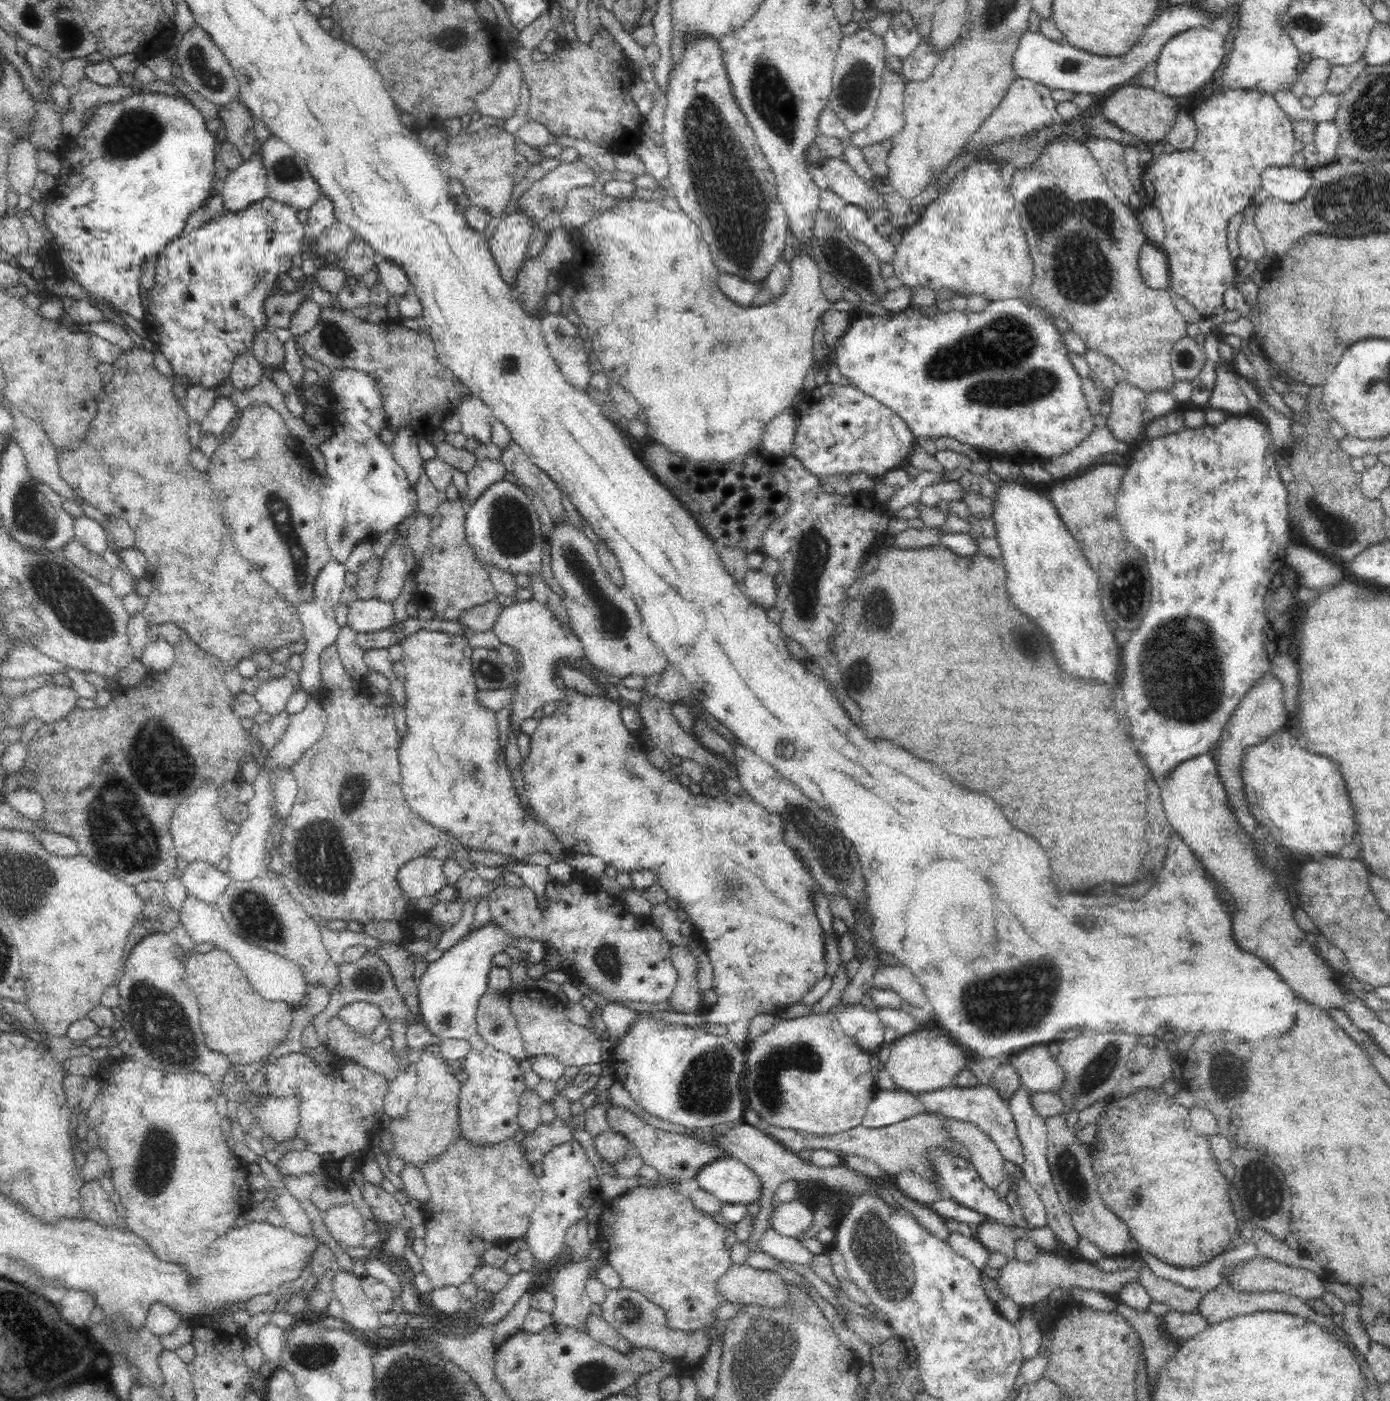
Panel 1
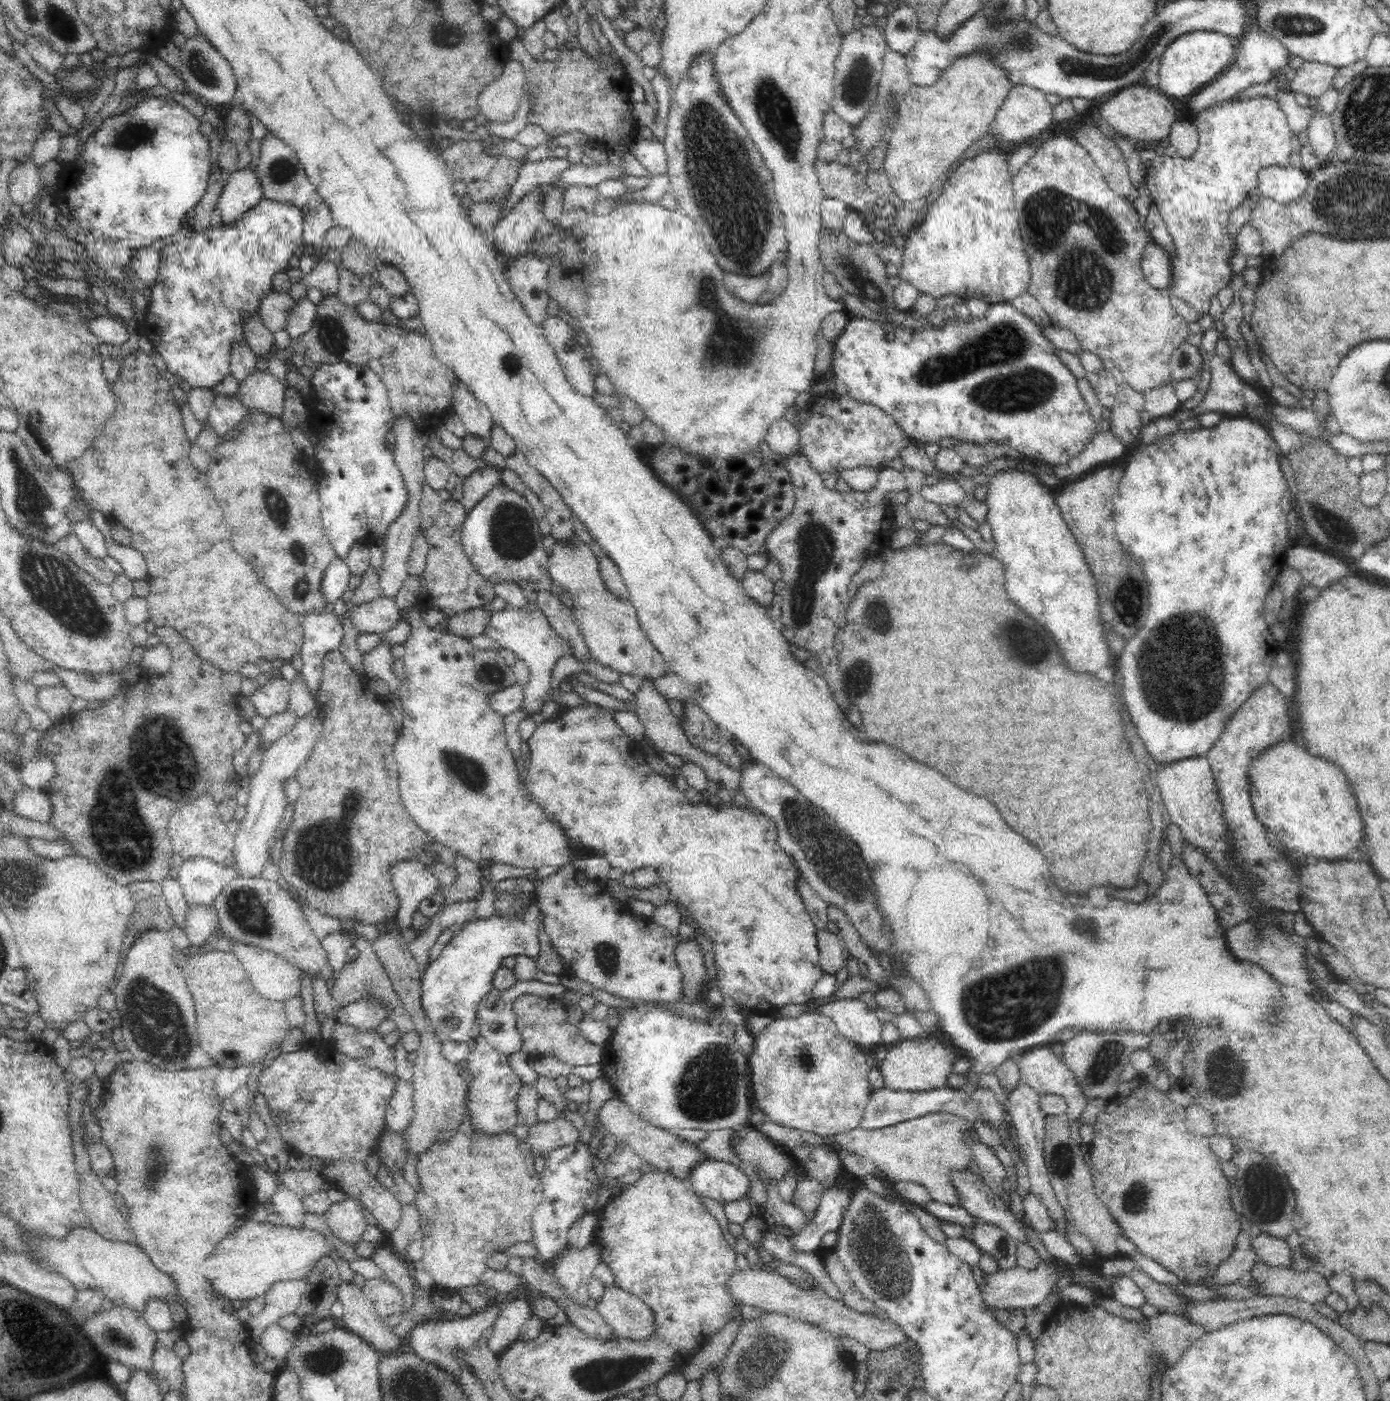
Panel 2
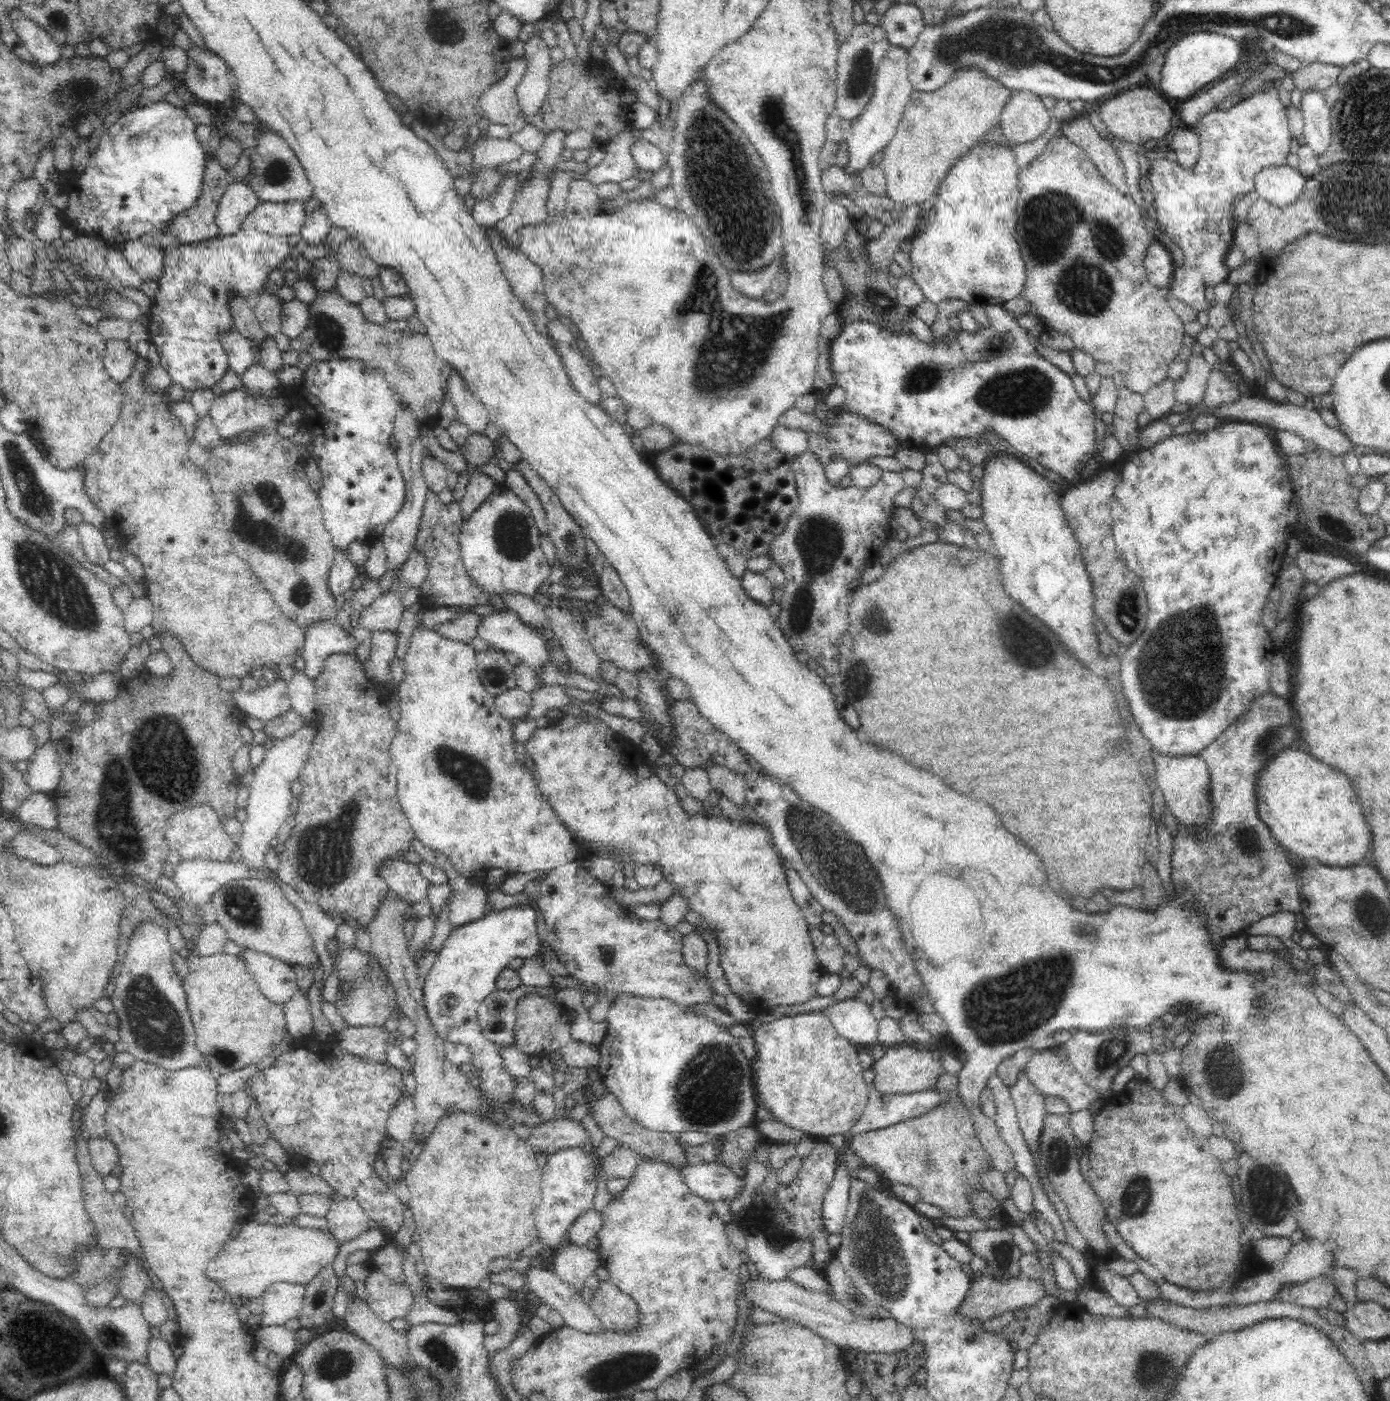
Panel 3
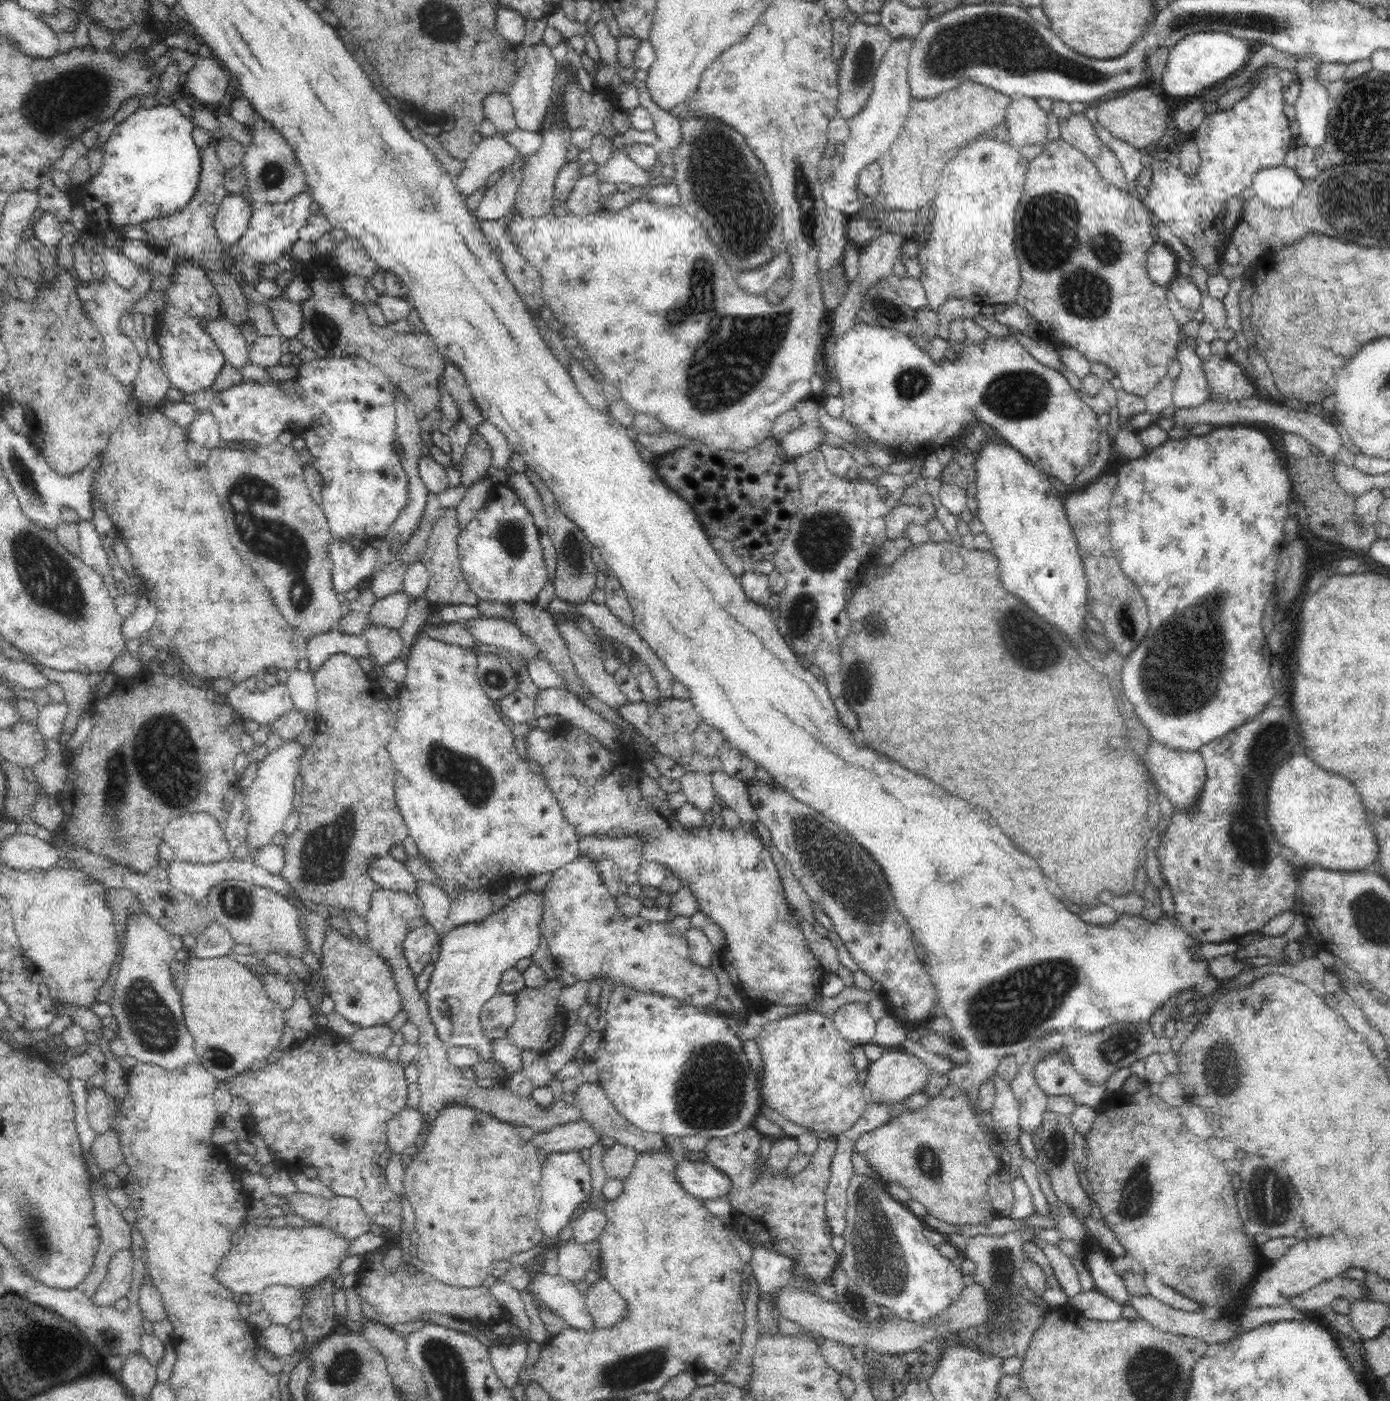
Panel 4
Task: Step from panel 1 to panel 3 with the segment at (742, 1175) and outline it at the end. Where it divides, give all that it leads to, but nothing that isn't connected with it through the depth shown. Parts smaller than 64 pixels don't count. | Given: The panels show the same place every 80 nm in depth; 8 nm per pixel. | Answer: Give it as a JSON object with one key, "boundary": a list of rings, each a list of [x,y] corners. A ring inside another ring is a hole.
{"boundary":[[[716,1160],[704,1164],[688,1164],[682,1166],[682,1179],[694,1196],[700,1196],[705,1201],[733,1201],[742,1190],[740,1177],[728,1167]]]}

